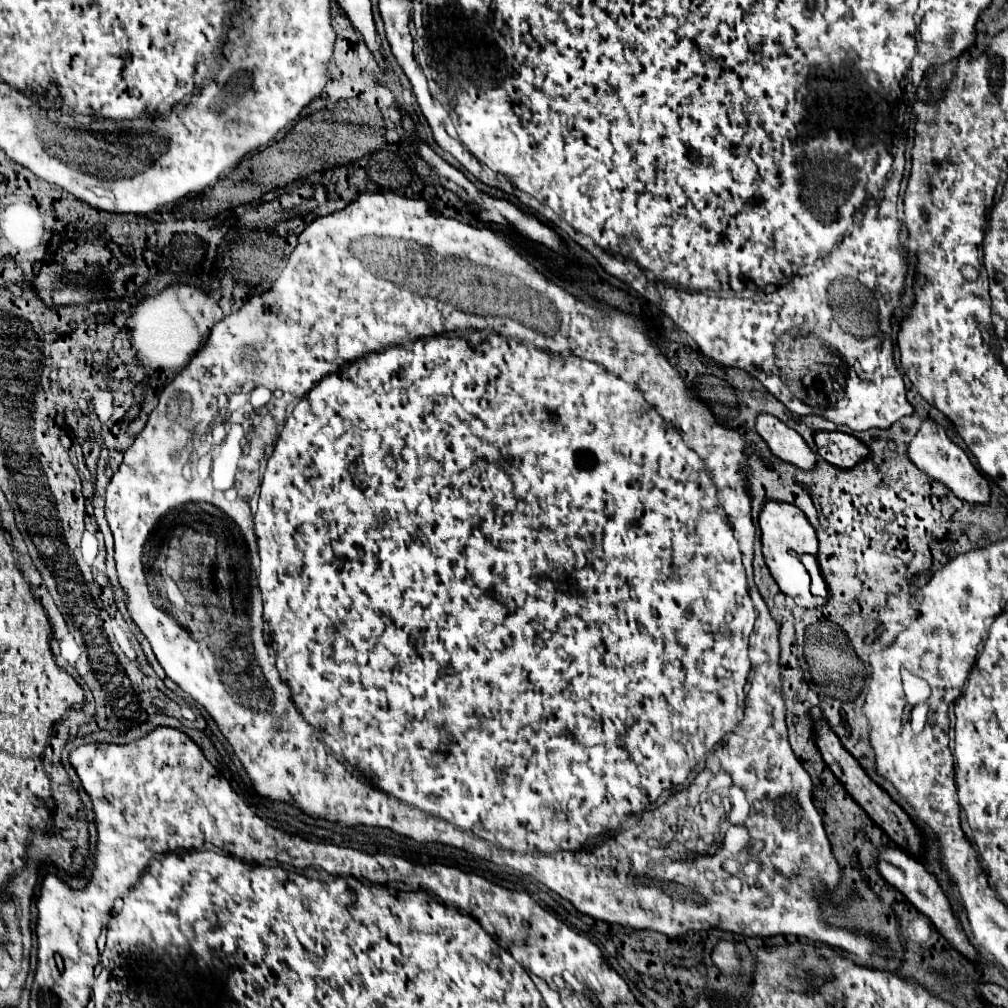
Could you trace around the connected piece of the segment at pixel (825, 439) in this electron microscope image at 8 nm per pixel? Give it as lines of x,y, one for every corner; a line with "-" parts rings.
818,431
814,433
814,441
818,447
818,455
840,469
850,469
856,463
864,461
868,455
868,447
848,433

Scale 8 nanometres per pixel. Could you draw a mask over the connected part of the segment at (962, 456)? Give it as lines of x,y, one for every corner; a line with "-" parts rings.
926,419
916,437
910,441
908,445
908,457
910,461
924,471
928,477
944,483
958,499
970,501
970,503
988,503
990,497
990,487
986,477
972,465
970,457
964,453
964,449
960,449
944,431
942,425
938,425
934,419

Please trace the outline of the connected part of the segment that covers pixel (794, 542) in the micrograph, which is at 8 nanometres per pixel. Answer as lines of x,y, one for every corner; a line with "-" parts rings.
768,501
762,507
760,513
760,529
762,529
762,553
766,559
766,565
776,579
780,591
796,601
796,605
812,609
818,605
824,605
826,599
814,597
810,593
810,575
800,563
798,557
792,555
792,551
818,551
818,539
816,531
808,523
808,519
802,515
802,511
796,505
780,503
780,501

